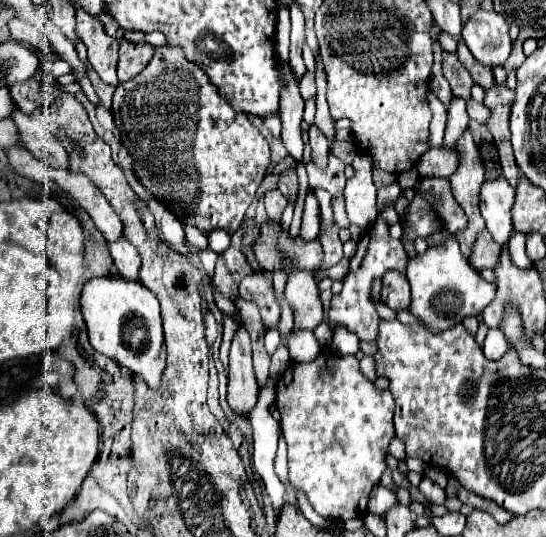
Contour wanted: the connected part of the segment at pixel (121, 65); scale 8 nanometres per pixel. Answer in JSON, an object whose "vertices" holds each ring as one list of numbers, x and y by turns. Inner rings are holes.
{"vertices":[[120,40,118,54,118,80,126,82,146,68,152,58,152,48,150,44,132,44,128,40]]}

